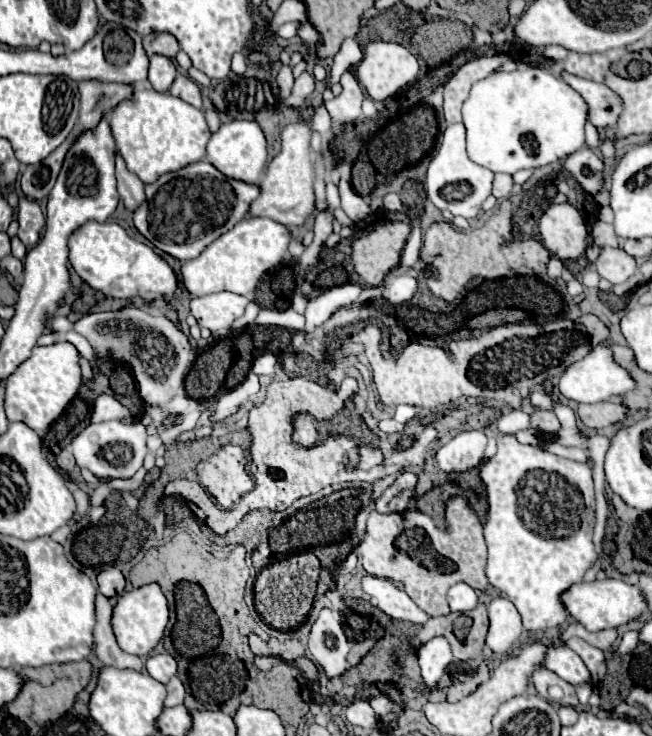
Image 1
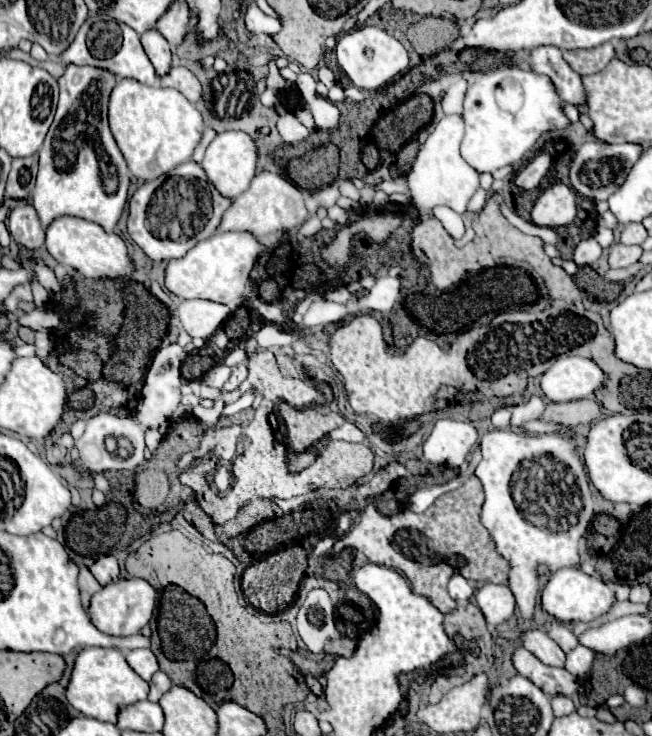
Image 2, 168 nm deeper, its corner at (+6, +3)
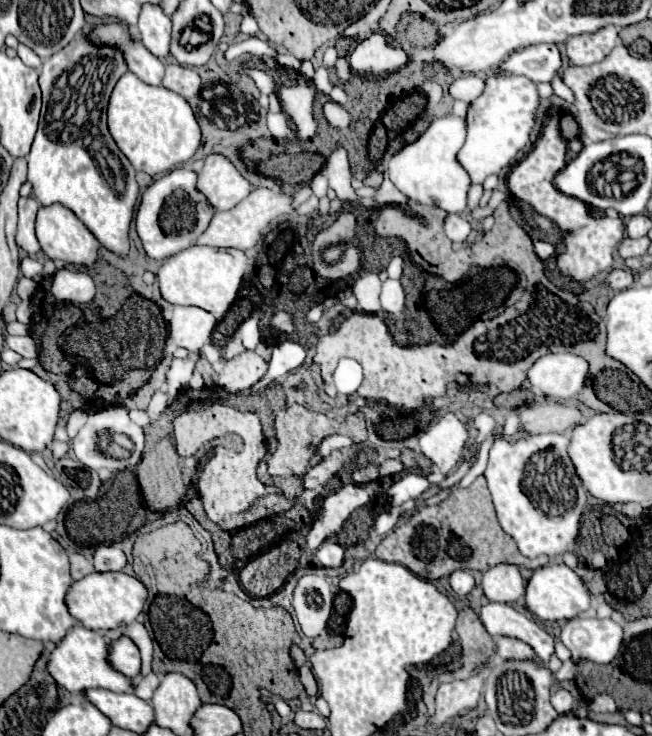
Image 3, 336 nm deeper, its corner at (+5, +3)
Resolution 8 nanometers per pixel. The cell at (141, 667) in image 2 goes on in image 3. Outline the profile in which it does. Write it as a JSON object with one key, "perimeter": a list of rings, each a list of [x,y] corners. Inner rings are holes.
{"perimeter":[[[123,636],[117,642],[109,642],[109,646],[111,646],[109,660],[115,670],[119,670],[129,678],[135,678],[141,674],[141,654],[139,654],[139,648],[129,638]]]}

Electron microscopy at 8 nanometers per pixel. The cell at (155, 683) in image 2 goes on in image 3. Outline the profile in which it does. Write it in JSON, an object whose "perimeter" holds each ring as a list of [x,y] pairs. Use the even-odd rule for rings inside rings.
{"perimeter":[[[149,672],[147,676],[143,676],[143,680],[137,684],[135,688],[135,694],[141,698],[141,700],[151,700],[153,692],[157,690],[159,686],[159,676],[155,672]]]}

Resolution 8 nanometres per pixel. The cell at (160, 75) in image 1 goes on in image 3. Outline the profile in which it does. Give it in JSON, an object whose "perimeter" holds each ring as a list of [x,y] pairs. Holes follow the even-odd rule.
{"perimeter":[[[145,4],[139,16],[139,38],[143,46],[157,58],[169,56],[169,42],[171,42],[171,20],[163,14],[161,6]]]}

